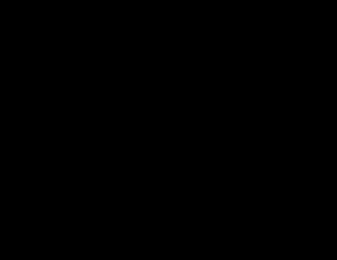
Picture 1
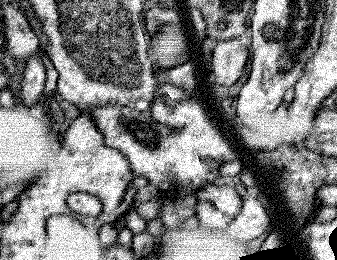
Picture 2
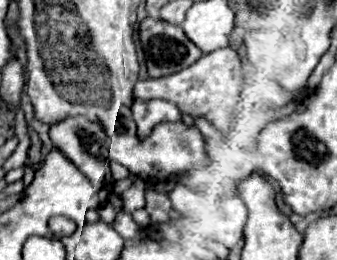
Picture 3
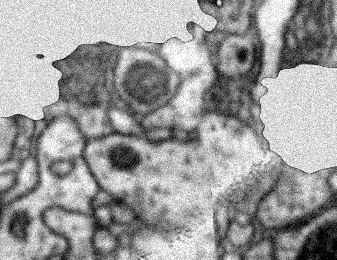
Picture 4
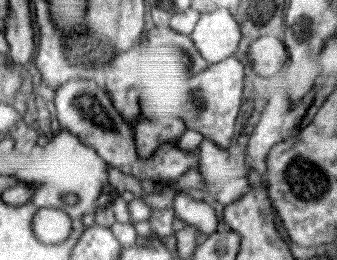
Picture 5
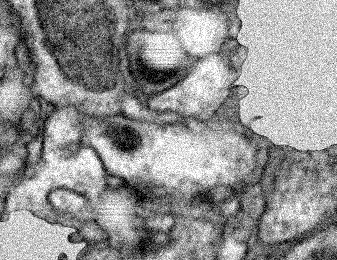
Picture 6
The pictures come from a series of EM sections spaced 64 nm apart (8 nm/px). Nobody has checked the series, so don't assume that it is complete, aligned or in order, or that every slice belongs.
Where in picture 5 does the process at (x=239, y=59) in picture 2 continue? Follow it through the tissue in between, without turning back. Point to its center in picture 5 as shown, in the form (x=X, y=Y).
(x=267, y=55)

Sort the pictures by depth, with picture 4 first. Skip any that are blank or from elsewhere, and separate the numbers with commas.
4, 6, 2, 3, 5

